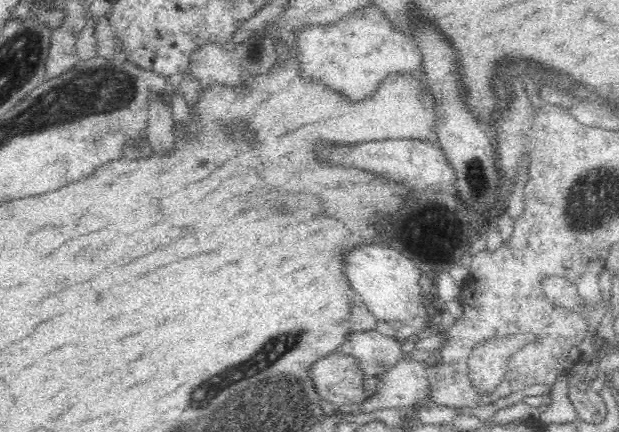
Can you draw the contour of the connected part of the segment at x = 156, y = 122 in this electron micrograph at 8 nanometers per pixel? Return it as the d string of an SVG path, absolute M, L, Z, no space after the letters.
M161 94L150 95L149 121L147 121L147 139L155 153L167 153L171 151L175 139L173 139L173 113L169 111L168 101L164 101Z

